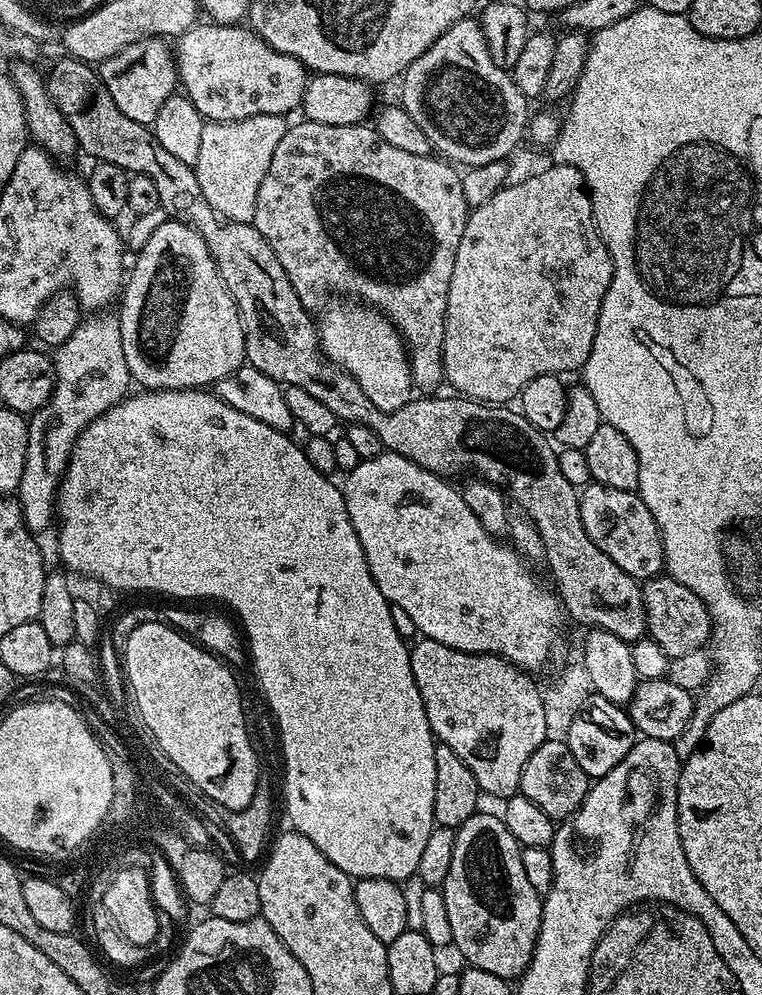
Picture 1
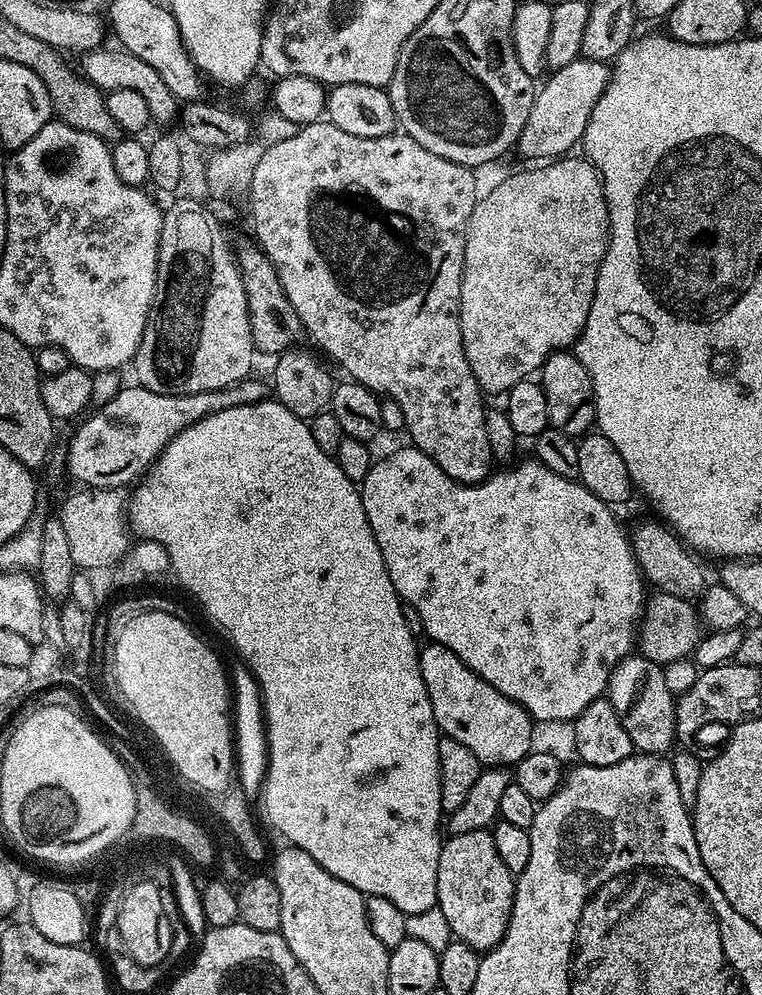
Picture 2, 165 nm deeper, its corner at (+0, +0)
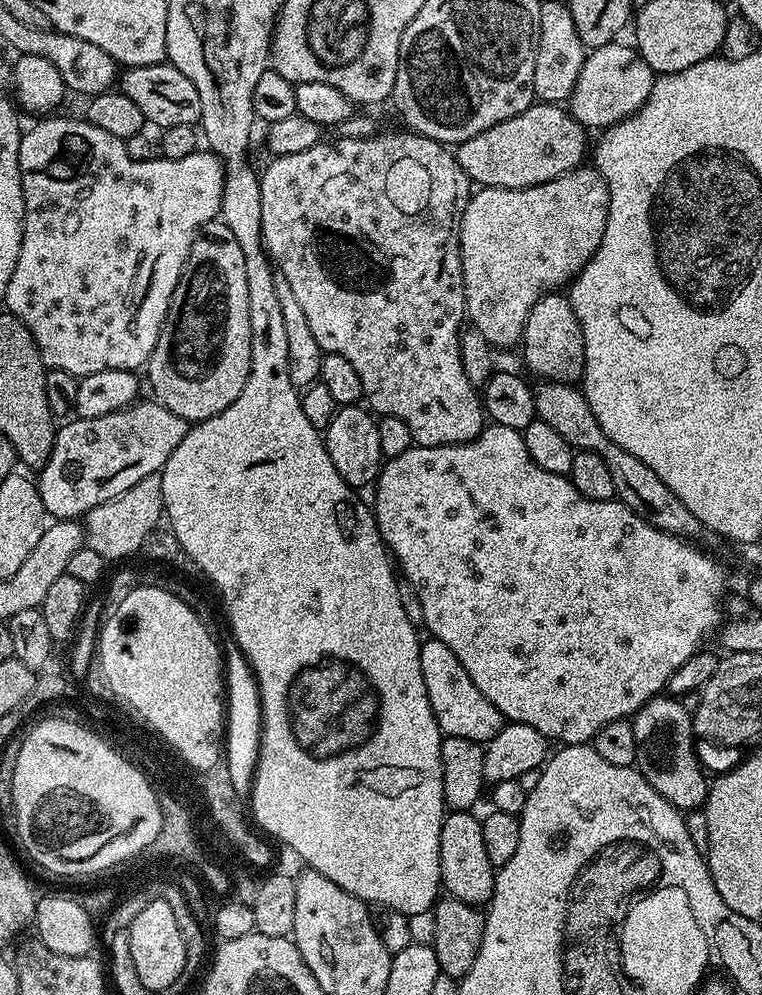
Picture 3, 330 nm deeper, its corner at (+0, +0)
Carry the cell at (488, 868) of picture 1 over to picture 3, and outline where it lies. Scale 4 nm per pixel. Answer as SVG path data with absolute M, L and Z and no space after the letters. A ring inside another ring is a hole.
M449 811L440 831L440 882L449 897L464 903L484 906L491 901L496 890L497 869L486 858L486 846L482 842L481 817L471 811Z

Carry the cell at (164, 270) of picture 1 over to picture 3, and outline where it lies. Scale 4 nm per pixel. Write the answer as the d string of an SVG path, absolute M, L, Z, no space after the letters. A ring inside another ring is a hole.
M222 222L204 225L190 246L190 254L184 263L178 286L172 295L168 313L158 342L146 365L148 380L152 383L151 395L166 410L178 414L178 418L199 422L222 414L242 394L246 378L250 374L250 297L246 284L246 258L239 248L234 234Z

